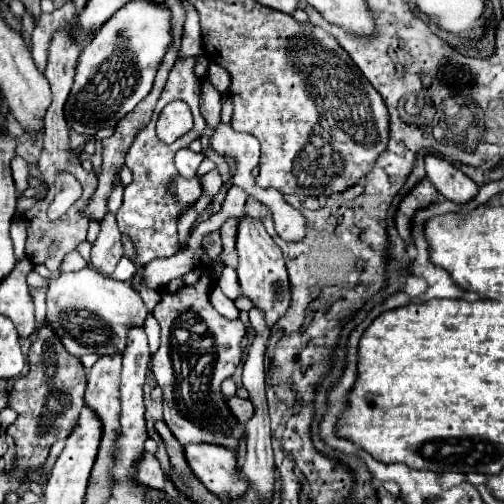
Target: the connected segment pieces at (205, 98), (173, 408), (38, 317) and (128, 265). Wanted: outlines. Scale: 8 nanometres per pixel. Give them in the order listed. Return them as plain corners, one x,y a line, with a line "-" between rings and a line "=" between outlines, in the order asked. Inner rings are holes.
209,79
201,81
201,115
207,121
209,129
215,129
219,123
219,113
221,113
221,93
211,87
=
197,265
179,279
159,289
161,301
153,309
153,317
161,327
161,345
153,355
153,375
163,389
163,421
181,445
217,443
237,449
243,425
233,419
221,395
223,379
231,377
241,363
241,341
245,325
241,319
225,319
209,301
213,289
213,273
207,265
=
39,287
39,291
35,291
33,295
35,301
35,321
37,321
37,329
45,323
45,289
=
123,256
121,258
121,263
117,265
116,270
114,271
113,276
105,274
105,273
101,273
101,274
105,275
105,277
112,277
117,280
126,281
126,280
132,279
136,270
137,270
136,265
130,259

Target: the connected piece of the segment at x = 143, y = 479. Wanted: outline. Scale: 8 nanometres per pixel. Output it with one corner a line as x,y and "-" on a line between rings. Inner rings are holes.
143,451
141,459
137,461
137,473
135,473
135,481
153,487
153,489
165,489
165,475
159,467
159,461
155,459
155,455

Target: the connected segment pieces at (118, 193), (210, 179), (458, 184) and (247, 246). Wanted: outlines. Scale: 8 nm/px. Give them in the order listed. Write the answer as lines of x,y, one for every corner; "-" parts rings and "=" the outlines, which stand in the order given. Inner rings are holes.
118,175
116,186
107,201
107,207
109,211
116,213
119,210
123,202
123,192
124,188
120,181
120,176
=
217,169
203,175
201,179
203,179
203,195
207,195
207,197
215,197
219,193
219,189
223,187
223,181
221,181
=
425,155
425,171
437,191
455,203
467,203
477,193
475,181
439,155
=
243,215
237,219
237,275
239,275
239,285
243,295
247,295
255,307
259,307
265,313
267,325
273,327
273,323
287,311
287,305
291,301
289,295
289,279
287,279
287,269
285,261
281,255
281,249
273,241
273,237
265,231
263,221

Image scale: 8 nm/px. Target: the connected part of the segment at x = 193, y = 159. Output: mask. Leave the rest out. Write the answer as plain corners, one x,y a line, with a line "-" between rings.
179,149
175,155
175,167
185,179
193,179
197,175
197,167
201,161
203,153
193,153
191,149

